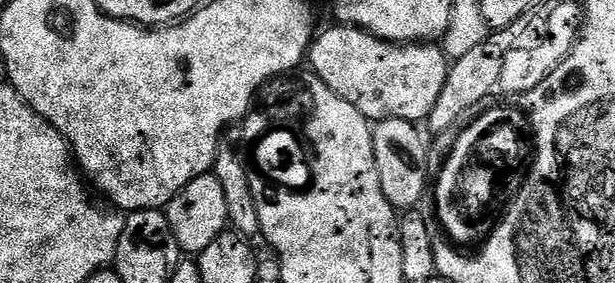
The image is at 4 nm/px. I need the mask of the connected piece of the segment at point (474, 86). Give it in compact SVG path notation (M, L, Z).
M526 16L519 17L508 29L500 29L491 32L480 47L468 51L468 55L457 58L449 66L444 91L440 91L440 99L436 99L436 107L432 107L428 118L428 125L434 129L446 129L461 119L462 113L466 113L472 107L478 107L483 102L478 98L478 93L485 95L487 99L494 97L494 92L502 85L502 76L506 73L506 60L510 55L510 41L516 33L520 33L522 25L528 23Z

